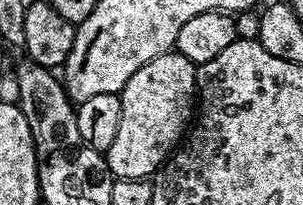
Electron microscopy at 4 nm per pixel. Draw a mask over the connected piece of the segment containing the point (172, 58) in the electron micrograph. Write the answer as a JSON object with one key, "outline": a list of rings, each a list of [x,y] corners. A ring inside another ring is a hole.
{"outline":[[[175,50],[163,52],[154,62],[146,62],[118,93],[122,118],[118,134],[106,153],[109,169],[118,180],[148,180],[155,176],[174,149],[185,139],[194,120],[197,65]]]}

